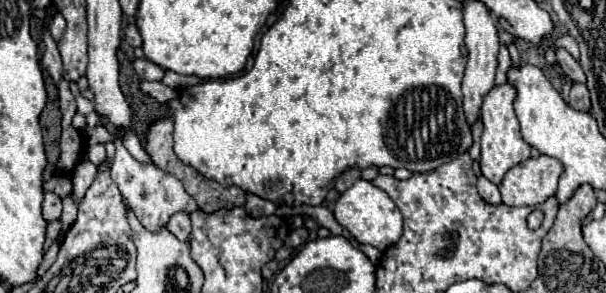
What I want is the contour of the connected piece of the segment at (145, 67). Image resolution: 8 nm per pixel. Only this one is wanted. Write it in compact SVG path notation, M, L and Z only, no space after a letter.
M136 59L134 61L134 69L138 73L138 77L142 81L160 81L164 77L164 69L154 65L152 61L142 61L142 59Z

